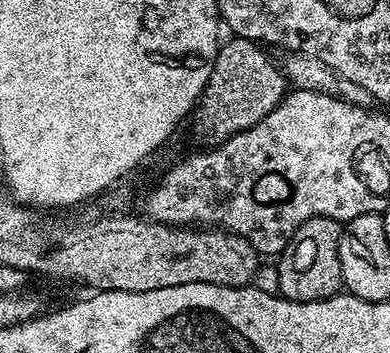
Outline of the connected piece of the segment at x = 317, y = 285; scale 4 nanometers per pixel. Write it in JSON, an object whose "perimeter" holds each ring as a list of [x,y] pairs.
{"perimeter":[[[313,217],[295,231],[292,239],[276,257],[281,296],[288,301],[319,301],[337,297],[343,292],[340,251],[338,250],[343,228],[343,222],[336,219]]]}

